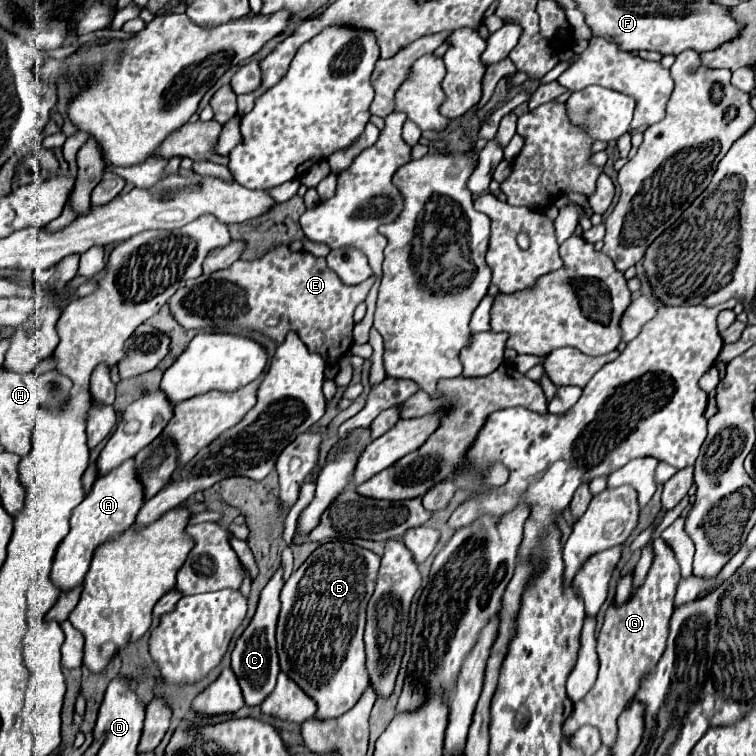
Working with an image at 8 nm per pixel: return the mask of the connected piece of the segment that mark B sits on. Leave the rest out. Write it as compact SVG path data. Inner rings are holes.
M326 542L320 544L304 564L292 572L282 588L282 610L278 616L276 642L280 668L286 672L306 694L318 702L318 718L338 718L348 712L368 686L366 654L364 654L364 624L366 604L374 592L380 568L380 556L372 550L360 548L352 542Z

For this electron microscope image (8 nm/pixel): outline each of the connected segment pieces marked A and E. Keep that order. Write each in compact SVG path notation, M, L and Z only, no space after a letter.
M132 458L94 482L88 496L74 508L70 518L70 532L60 542L52 562L50 580L60 588L60 592L70 592L72 588L82 584L94 550L100 544L118 538L118 534L126 532L134 524L134 518L144 504L142 498L142 484L136 480Z
M282 244L258 260L238 260L226 270L188 280L186 288L180 288L168 304L174 320L186 330L210 328L224 332L228 326L236 326L260 332L276 344L284 340L286 332L294 330L312 352L320 352L328 364L334 364L352 346L352 314L374 280L368 278L350 288L326 266L326 258L316 258L310 252L292 252Z

